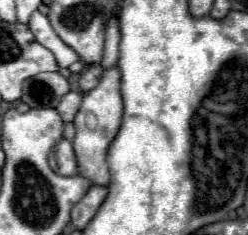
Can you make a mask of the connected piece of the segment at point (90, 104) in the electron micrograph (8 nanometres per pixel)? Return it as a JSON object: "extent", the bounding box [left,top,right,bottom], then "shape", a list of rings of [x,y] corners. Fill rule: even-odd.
{"extent":[73,67,123,185],"shape":[[[117,67],[105,69],[99,85],[83,95],[83,105],[77,111],[77,119],[73,121],[75,129],[77,129],[77,135],[73,139],[73,149],[77,155],[77,163],[79,163],[79,173],[95,185],[109,185],[107,149],[109,149],[111,141],[115,139],[115,135],[121,127],[121,117],[123,117],[119,81],[121,81],[121,73]]]}

